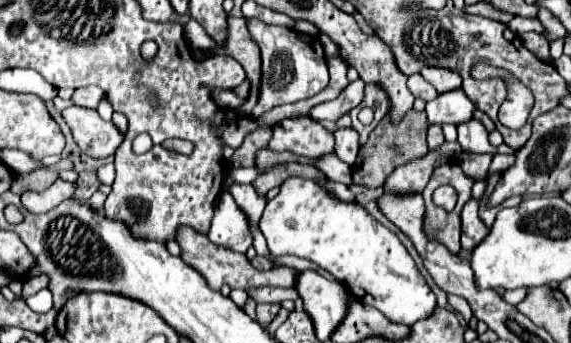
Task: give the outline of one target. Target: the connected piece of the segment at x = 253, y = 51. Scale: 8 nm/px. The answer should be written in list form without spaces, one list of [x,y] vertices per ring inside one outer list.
[[[228,17],[226,49],[218,47],[216,53],[228,53],[236,61],[240,61],[240,65],[244,67],[252,87],[250,87],[250,99],[244,107],[240,107],[240,111],[248,115],[250,107],[258,101],[258,91],[260,91],[260,49],[258,49],[258,43],[252,39],[244,19]]]

